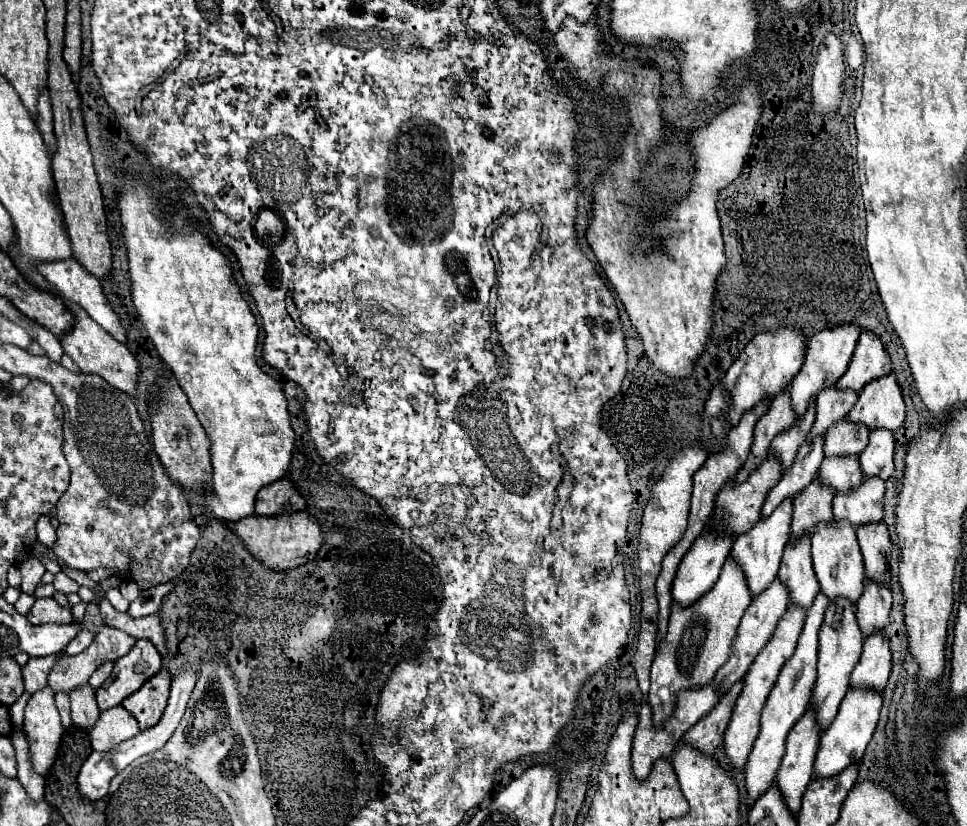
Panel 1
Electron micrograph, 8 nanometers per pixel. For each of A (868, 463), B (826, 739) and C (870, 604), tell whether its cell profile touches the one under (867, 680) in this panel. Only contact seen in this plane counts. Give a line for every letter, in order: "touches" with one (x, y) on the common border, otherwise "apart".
A: apart
B: touches (865, 690)
C: touches (874, 634)

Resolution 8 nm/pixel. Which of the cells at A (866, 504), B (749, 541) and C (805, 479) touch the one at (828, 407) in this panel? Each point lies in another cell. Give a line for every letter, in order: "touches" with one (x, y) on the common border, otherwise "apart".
A: apart
B: apart
C: touches (816, 438)

